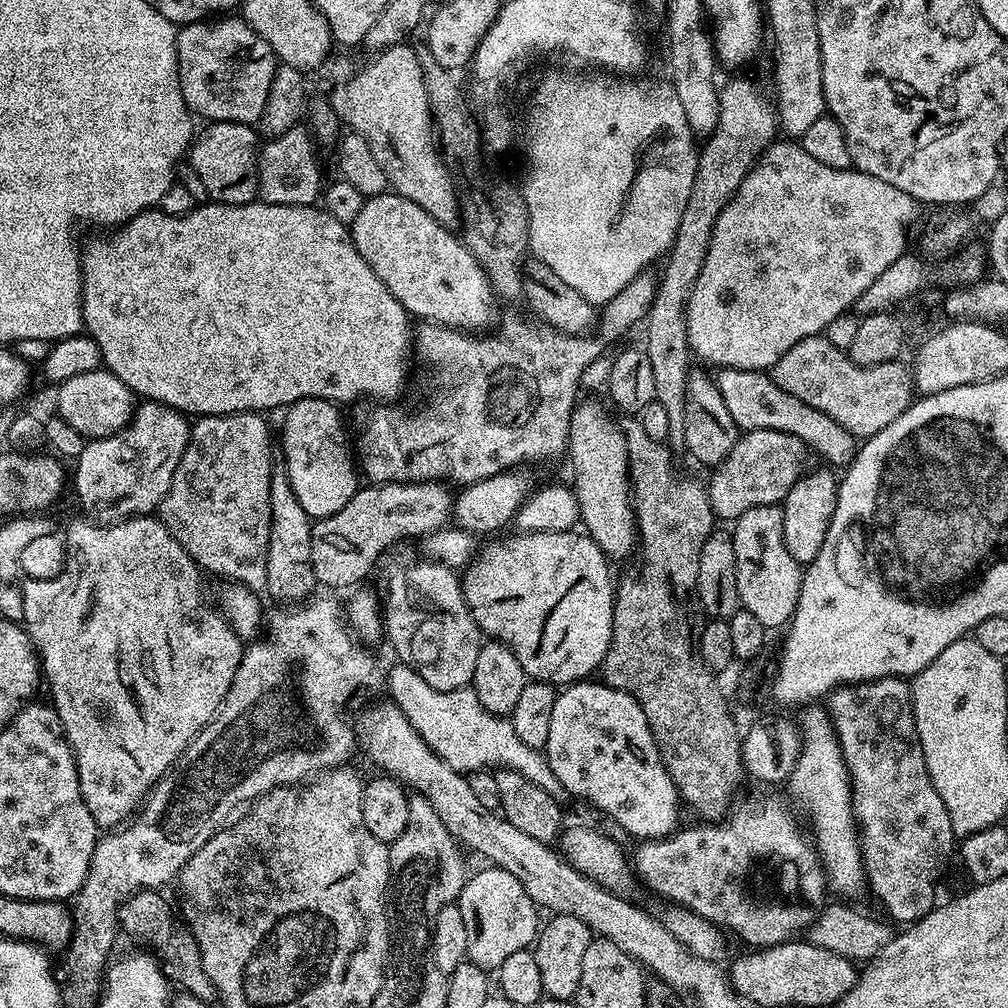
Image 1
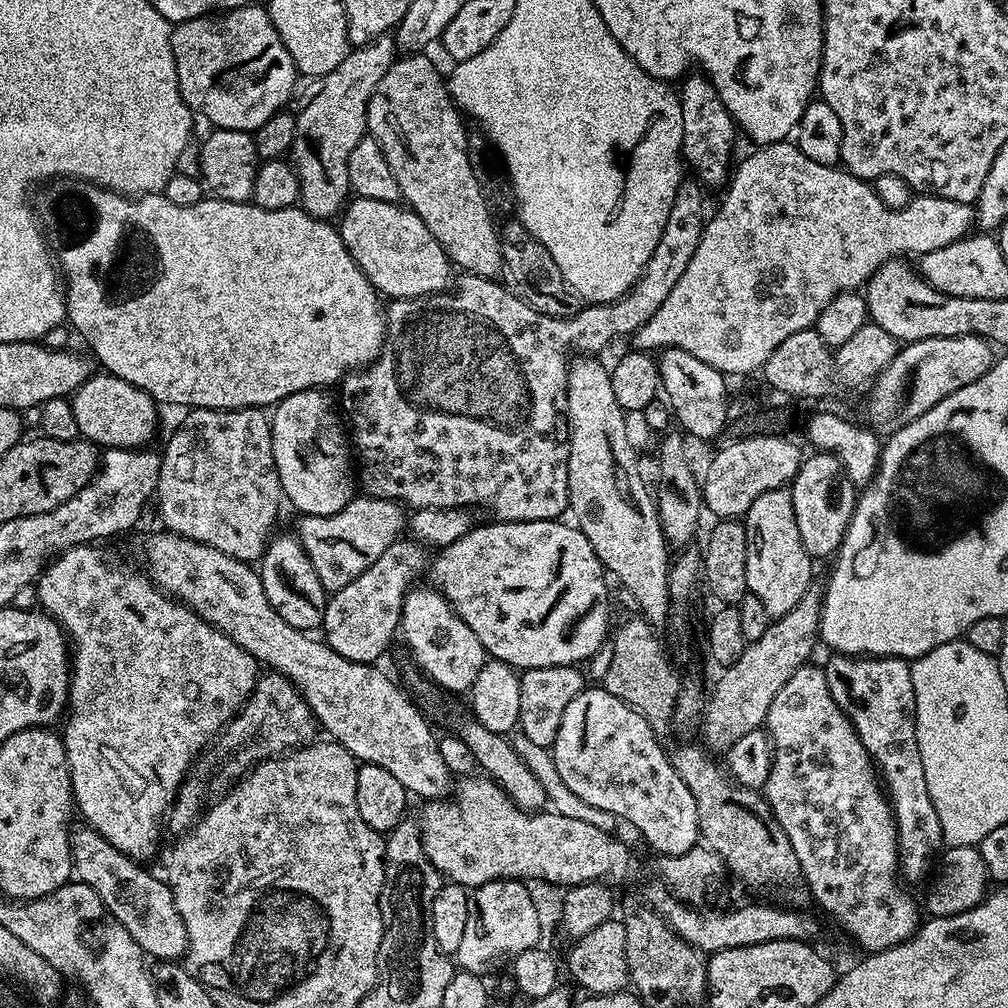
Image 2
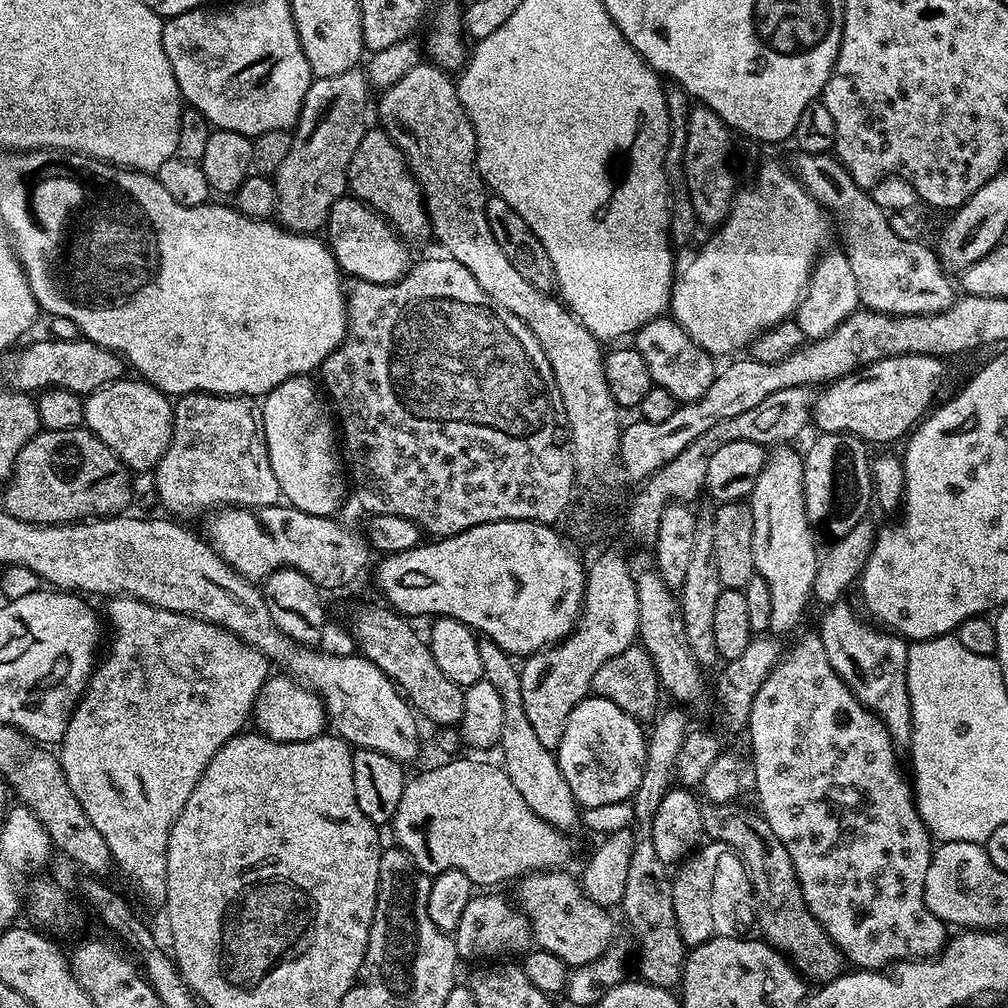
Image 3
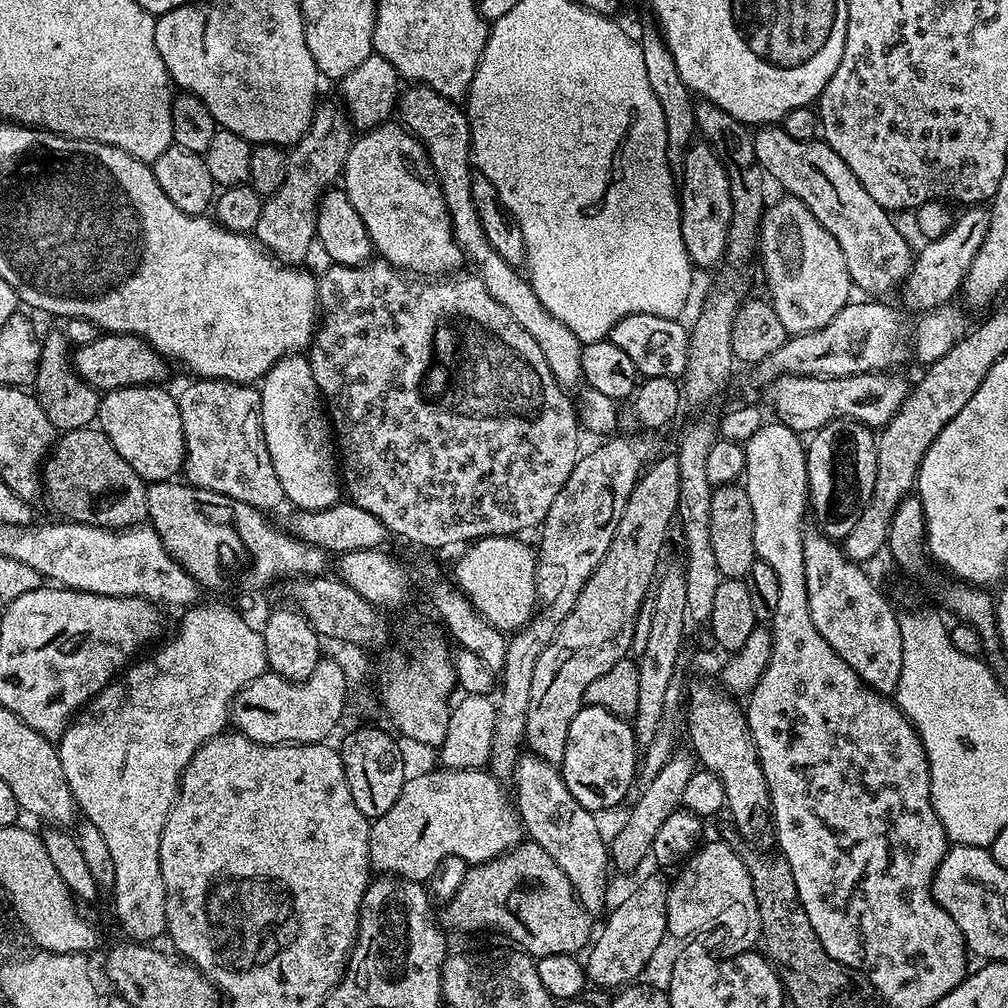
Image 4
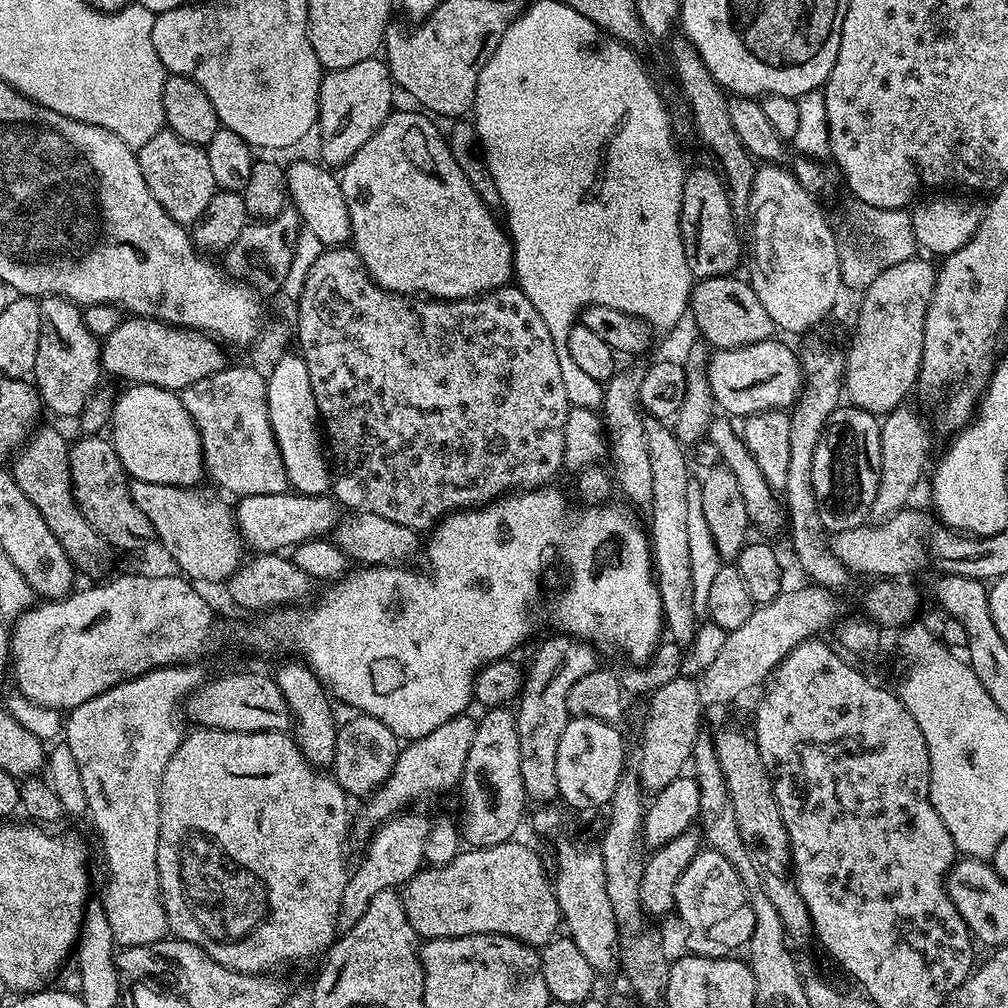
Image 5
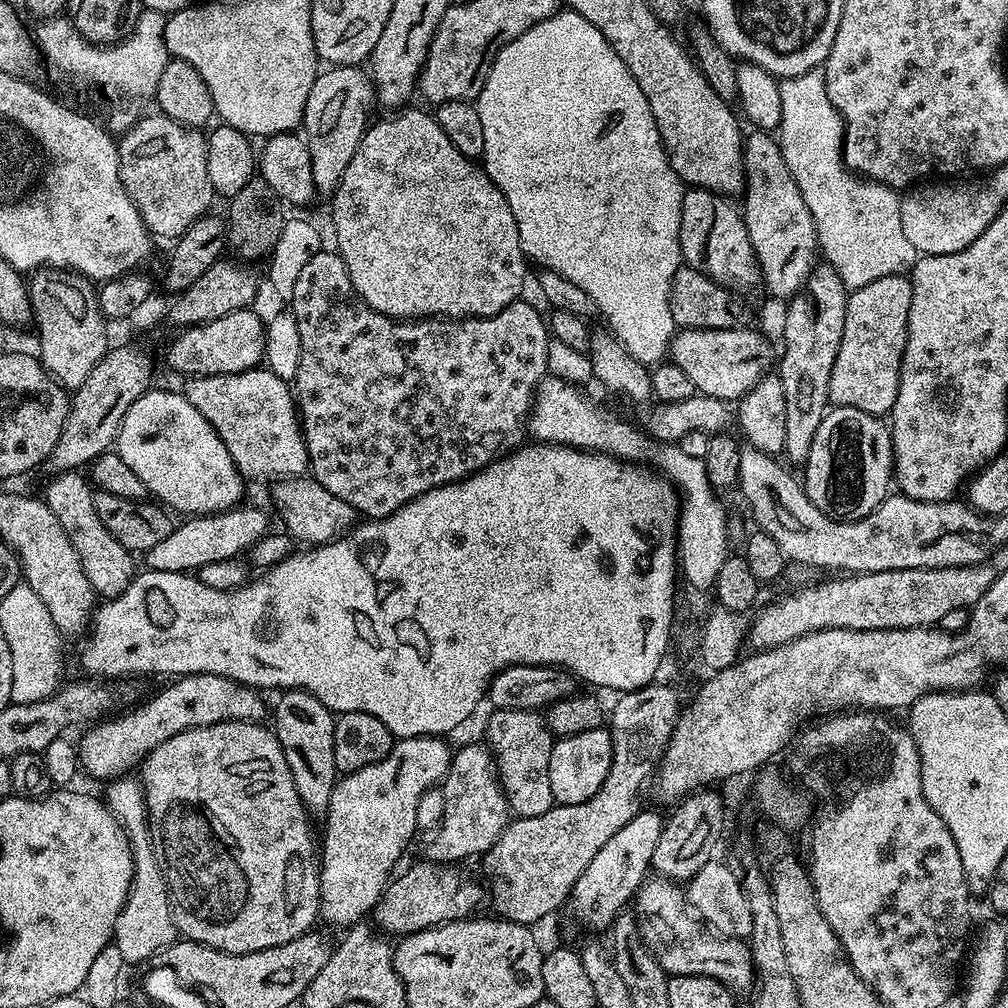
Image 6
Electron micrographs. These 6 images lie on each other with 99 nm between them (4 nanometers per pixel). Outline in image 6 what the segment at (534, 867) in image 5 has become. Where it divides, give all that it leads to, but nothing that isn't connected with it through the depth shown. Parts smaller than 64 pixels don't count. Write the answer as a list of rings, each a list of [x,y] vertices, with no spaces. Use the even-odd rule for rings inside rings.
[[[423,862],[408,868],[400,877],[397,875],[385,887],[383,896],[380,897],[374,916],[380,919],[380,924],[388,932],[393,932],[396,938],[409,936],[412,932],[421,932],[427,928],[438,928],[442,924],[449,924],[451,920],[463,920],[471,917],[476,908],[476,888],[472,884],[460,884],[456,877],[455,867],[444,862]]]

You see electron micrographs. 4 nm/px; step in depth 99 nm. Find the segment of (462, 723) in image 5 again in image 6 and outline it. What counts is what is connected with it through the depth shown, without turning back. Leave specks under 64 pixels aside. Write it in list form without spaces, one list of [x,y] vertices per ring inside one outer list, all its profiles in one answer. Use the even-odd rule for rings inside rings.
[[[406,736],[397,739],[386,758],[337,779],[328,803],[328,825],[324,828],[322,863],[318,868],[320,916],[326,923],[347,930],[361,923],[365,919],[364,915],[368,911],[369,915],[379,905],[380,897],[393,875],[392,867],[403,858],[412,835],[417,835],[416,815],[422,794],[437,787],[452,766],[454,752],[448,749],[446,741],[438,736]]]

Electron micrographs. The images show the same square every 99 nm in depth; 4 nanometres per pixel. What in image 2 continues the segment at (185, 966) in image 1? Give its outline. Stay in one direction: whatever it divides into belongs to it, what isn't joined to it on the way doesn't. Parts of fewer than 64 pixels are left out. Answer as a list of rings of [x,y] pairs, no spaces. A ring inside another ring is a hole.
[[[79,826],[71,831],[72,844],[72,866],[73,873],[77,879],[90,886],[103,900],[109,915],[112,915],[127,933],[134,938],[139,948],[145,955],[154,956],[162,962],[174,962],[181,959],[188,951],[188,935],[186,934],[185,923],[182,922],[177,904],[174,902],[172,888],[165,879],[160,879],[150,872],[146,872],[141,863],[130,859],[122,854],[120,850],[106,842],[100,834],[93,832],[86,826]]]

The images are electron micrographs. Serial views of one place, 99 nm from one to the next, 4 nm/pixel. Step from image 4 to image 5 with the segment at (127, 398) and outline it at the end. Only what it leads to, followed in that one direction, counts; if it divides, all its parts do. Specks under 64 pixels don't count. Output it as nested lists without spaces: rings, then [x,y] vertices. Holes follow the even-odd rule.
[[[134,384],[125,389],[121,396],[115,397],[110,421],[110,439],[125,472],[131,479],[142,482],[177,484],[183,488],[199,485],[203,481],[200,479],[205,479],[206,476],[204,447],[186,406],[182,406],[179,395],[149,384]]]

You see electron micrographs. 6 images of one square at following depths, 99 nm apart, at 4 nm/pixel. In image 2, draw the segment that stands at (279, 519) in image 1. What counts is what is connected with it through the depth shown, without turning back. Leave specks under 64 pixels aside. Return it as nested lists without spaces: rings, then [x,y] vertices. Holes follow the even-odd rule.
[[[295,535],[269,539],[268,547],[258,561],[258,571],[262,590],[266,590],[266,598],[270,598],[270,606],[274,606],[274,610],[278,610],[278,614],[286,618],[290,626],[301,630],[321,627],[329,597],[302,542]]]

